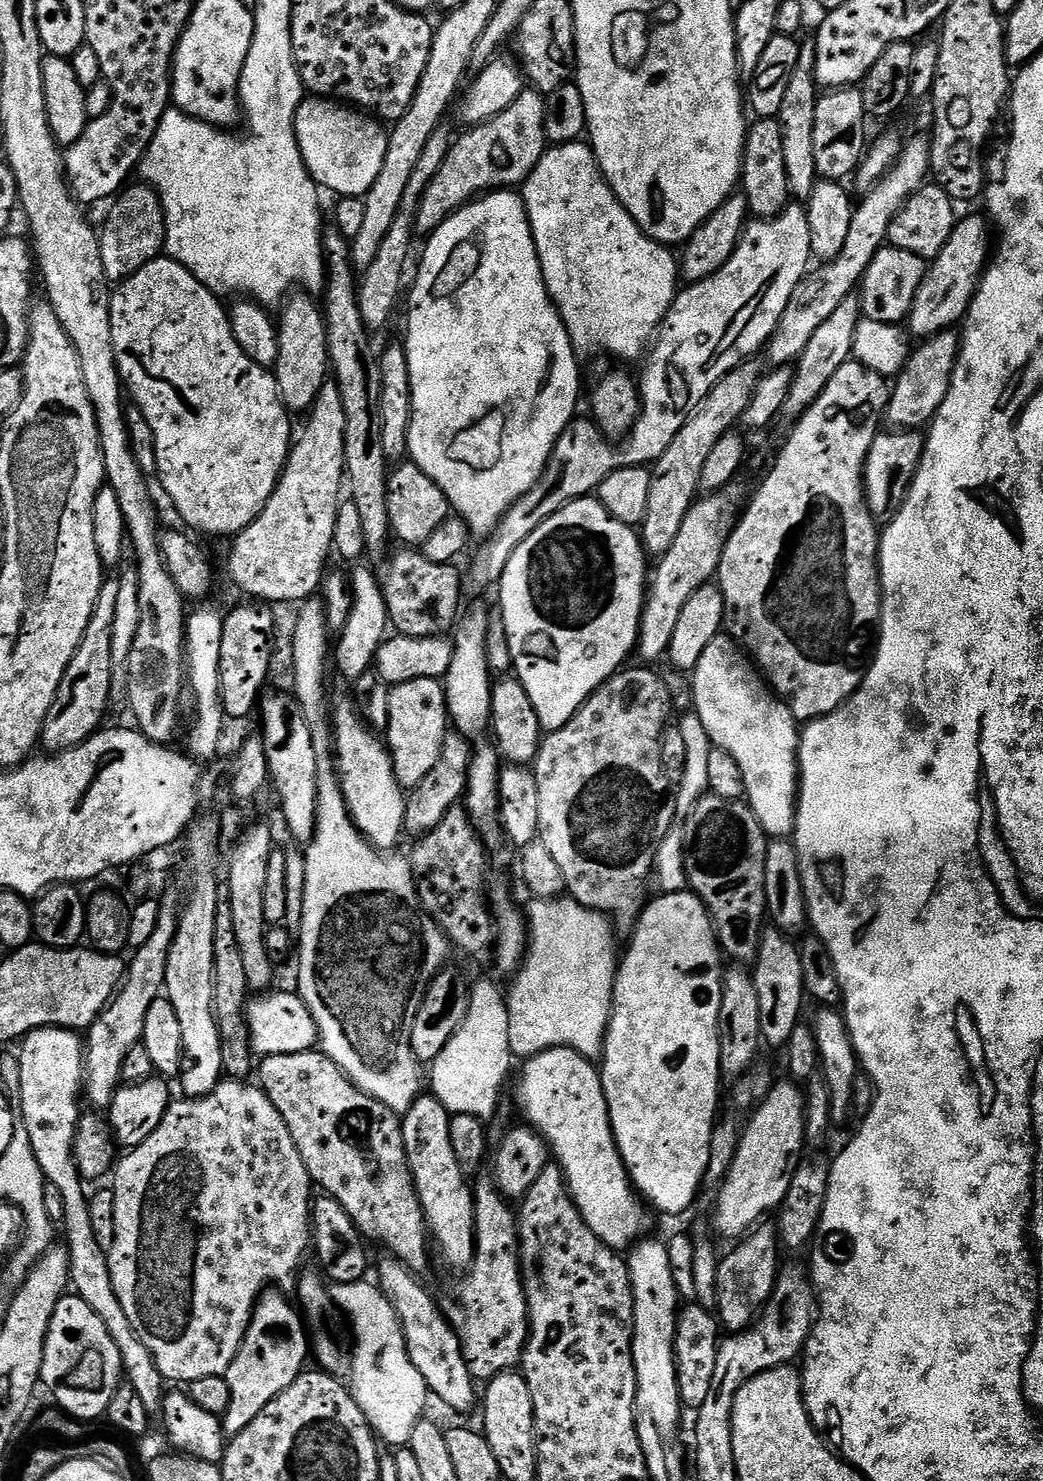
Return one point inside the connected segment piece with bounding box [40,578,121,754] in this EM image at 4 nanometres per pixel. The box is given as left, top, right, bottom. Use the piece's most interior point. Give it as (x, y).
(83, 695)

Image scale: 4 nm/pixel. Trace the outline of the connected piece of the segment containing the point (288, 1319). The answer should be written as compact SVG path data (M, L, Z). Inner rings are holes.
M266 1290L256 1302L252 1311L252 1321L247 1334L242 1338L242 1346L230 1362L226 1379L230 1386L230 1406L222 1417L225 1437L237 1436L294 1378L305 1371L307 1360L310 1360L310 1336L306 1331L305 1321L291 1299L287 1300L280 1290Z

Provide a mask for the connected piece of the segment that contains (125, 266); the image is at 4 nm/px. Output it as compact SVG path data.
M143 182L125 187L111 201L110 207L112 209L104 220L104 229L101 227L98 232L102 250L102 270L109 282L122 282L142 270L146 262L157 259L165 251L166 218L160 195Z

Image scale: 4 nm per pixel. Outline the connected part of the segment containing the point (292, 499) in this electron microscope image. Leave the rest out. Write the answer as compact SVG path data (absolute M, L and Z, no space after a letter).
M329 382L322 386L322 390L318 394L318 398L314 402L314 406L307 413L308 421L304 424L304 429L299 429L298 435L295 437L294 443L288 453L288 460L284 464L284 473L280 475L280 481L276 484L274 494L270 494L270 498L266 502L266 506L262 510L262 514L258 514L258 518L254 522L250 522L250 526L246 526L231 541L232 553L228 556L228 572L232 575L232 580L245 592L245 597L251 598L256 602L271 602L273 605L280 604L283 600L297 600L303 602L309 598L315 597L321 591L326 569L329 567L328 555L333 555L334 549L334 522L338 522L338 510L342 503L342 495L346 488L346 473L344 470L344 451L346 450L346 406L342 406L342 394L338 390L338 386L334 382Z

